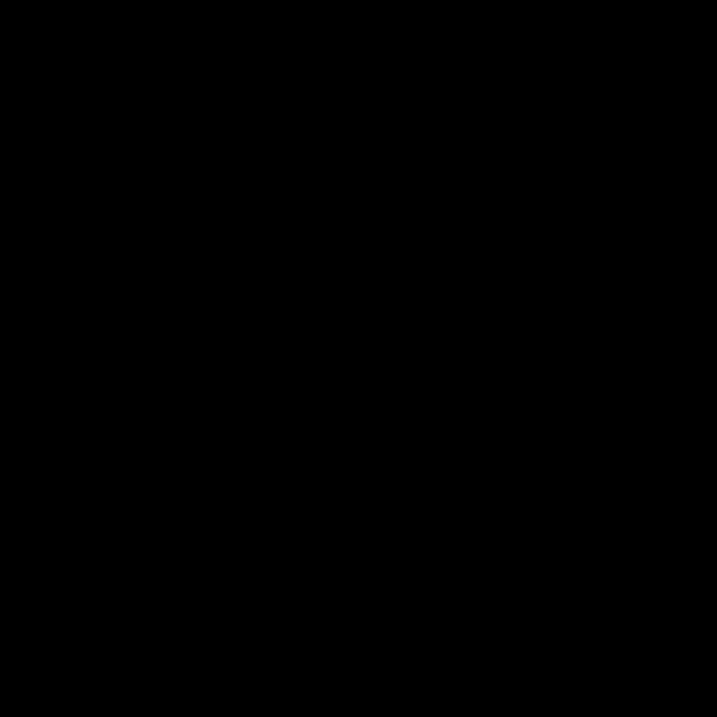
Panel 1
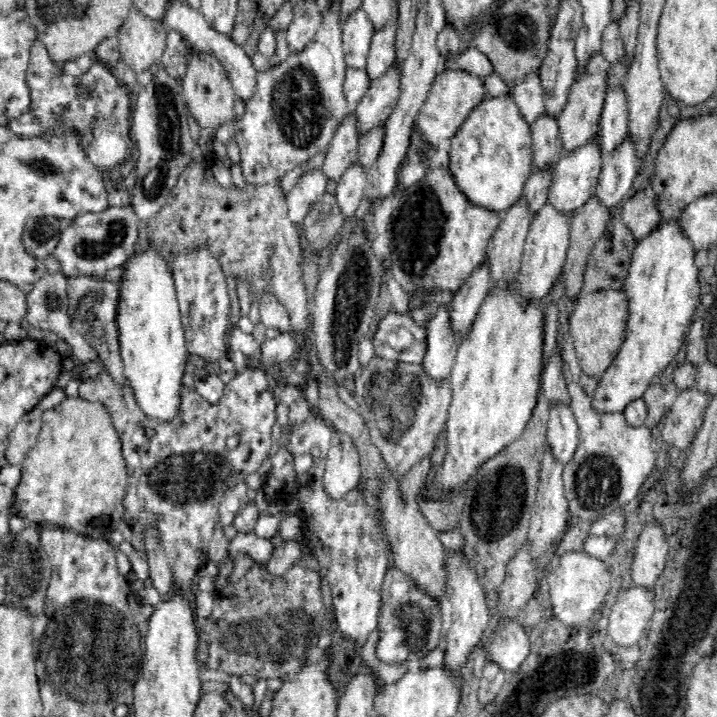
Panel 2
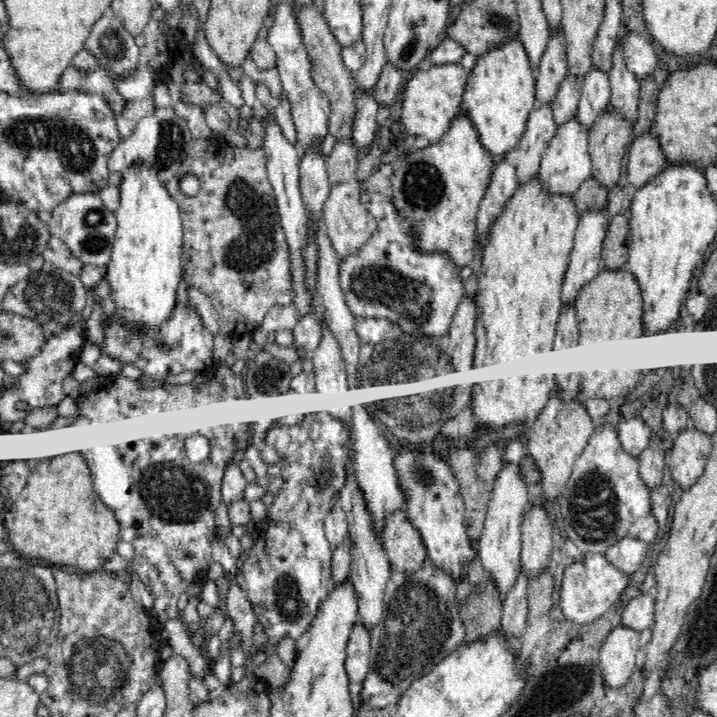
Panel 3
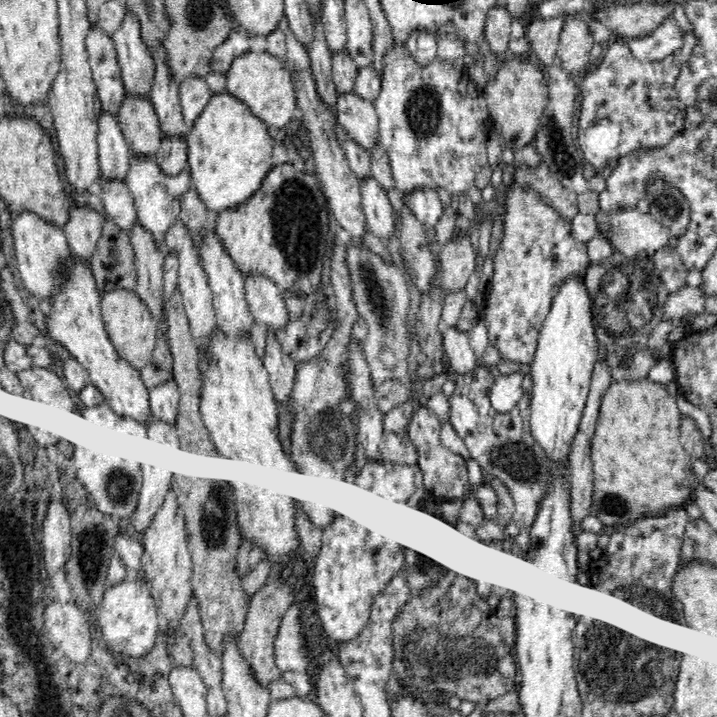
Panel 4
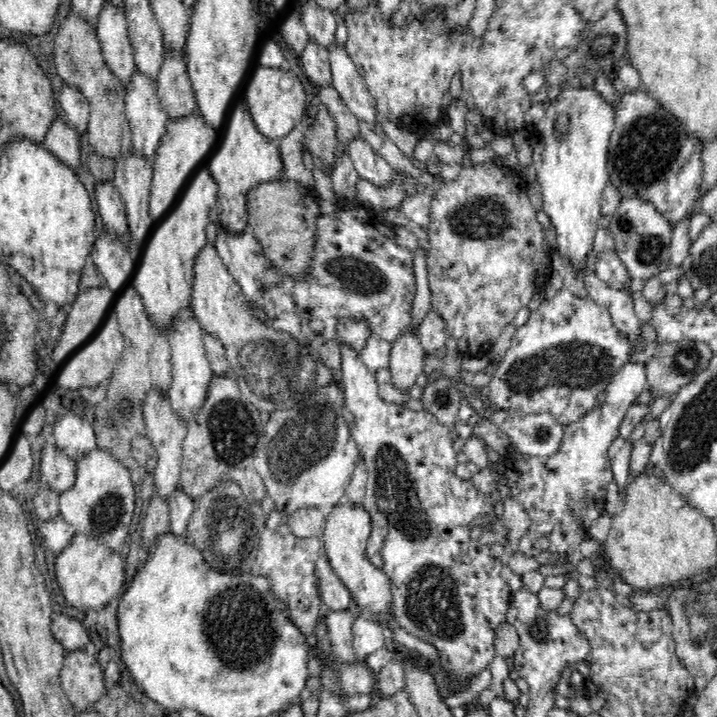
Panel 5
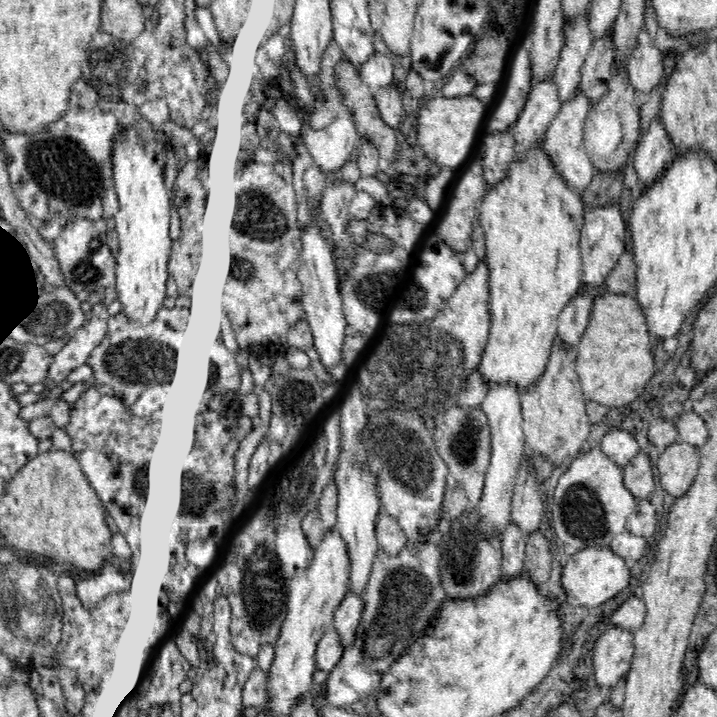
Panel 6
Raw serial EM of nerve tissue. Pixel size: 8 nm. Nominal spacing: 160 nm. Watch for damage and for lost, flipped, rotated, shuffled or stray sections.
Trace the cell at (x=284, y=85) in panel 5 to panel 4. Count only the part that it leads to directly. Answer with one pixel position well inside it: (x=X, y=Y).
(x=262, y=81)

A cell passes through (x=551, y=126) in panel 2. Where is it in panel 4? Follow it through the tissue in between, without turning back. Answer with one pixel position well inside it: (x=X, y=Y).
(x=173, y=156)

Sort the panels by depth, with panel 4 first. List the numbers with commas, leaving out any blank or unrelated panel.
4, 2, 3, 6, 5

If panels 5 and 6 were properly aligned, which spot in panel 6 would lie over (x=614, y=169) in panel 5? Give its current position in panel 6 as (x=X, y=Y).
(x=103, y=188)

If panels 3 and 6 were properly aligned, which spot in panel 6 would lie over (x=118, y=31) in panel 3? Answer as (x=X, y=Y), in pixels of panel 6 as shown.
(x=113, y=49)

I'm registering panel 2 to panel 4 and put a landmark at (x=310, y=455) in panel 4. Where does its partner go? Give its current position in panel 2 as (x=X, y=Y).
(x=406, y=457)

